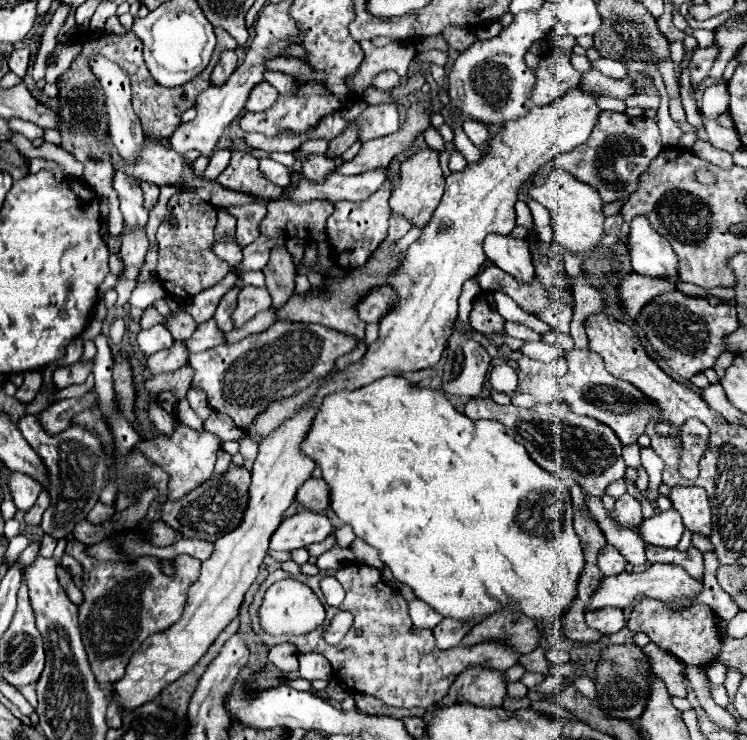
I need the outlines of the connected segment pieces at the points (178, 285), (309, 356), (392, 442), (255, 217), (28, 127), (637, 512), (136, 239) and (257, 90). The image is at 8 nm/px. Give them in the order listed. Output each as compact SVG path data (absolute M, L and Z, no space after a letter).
M179 192L169 200L167 210L175 218L175 224L171 224L169 220L163 220L157 230L157 242L159 242L157 278L167 290L167 294L187 302L201 290L221 282L223 276L229 272L229 264L225 260L219 260L211 252L213 232L217 222L217 208L195 196L183 198L183 192Z
M277 322L237 344L221 344L191 356L191 386L203 390L209 406L231 416L231 420L243 430L269 406L269 402L293 396L307 388L315 378L327 376L333 370L335 360L351 352L357 344L359 340L355 340L355 336L343 336L343 332L335 332L321 324Z
M385 376L385 378L375 380L375 384L367 384L357 390L341 390L341 392L325 396L305 440L301 442L301 452L313 458L315 464L323 472L323 480L329 484L329 492L331 492L329 508L337 514L339 520L353 526L355 536L363 538L369 546L377 548L383 564L391 568L393 576L399 582L409 584L419 600L423 600L425 604L441 612L443 616L449 616L455 620L473 618L475 622L481 622L485 616L493 614L505 604L517 604L523 614L543 622L545 634L549 636L551 646L561 642L563 612L569 608L571 600L577 596L577 580L585 564L581 542L573 530L571 494L569 490L565 490L563 482L557 476L551 476L551 472L543 472L543 468L539 468L531 460L531 456L527 456L527 450L523 448L523 444L507 436L503 424L499 424L497 420L471 420L465 414L457 412L441 390L417 386L403 376Z
M243 204L243 206L229 206L227 208L237 218L237 242L239 246L247 246L257 240L259 236L259 224L265 216L263 204Z
M9 118L7 120L7 126L13 130L13 132L19 132L23 136L27 136L29 140L35 140L39 136L43 136L43 130L33 124L33 122L27 122L27 120L21 120L21 118Z
M623 494L615 502L615 510L611 512L611 518L617 520L625 528L629 528L633 524L641 524L643 516L641 516L641 504L639 504L639 500L633 498L631 494Z
M129 230L123 238L123 246L121 246L121 258L125 262L125 266L143 266L145 262L145 254L147 254L149 242L147 236L143 232L133 232Z
M261 82L253 88L249 102L247 102L247 110L249 112L265 112L267 108L271 108L271 104L275 104L277 98L279 98L277 88L273 88L269 82Z

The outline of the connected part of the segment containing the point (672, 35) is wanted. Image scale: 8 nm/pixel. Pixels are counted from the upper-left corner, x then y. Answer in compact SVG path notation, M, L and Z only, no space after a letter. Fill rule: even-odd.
M667 6L665 8L665 12L657 18L657 24L659 24L659 30L663 32L663 36L667 36L667 40L671 40L671 42L675 42L675 40L685 40L685 32L681 32L681 30L677 30L675 26L673 26L673 8L671 6Z

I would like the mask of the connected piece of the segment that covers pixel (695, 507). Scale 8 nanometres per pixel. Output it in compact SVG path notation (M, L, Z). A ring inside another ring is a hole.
M673 486L669 492L673 508L681 514L683 524L691 532L711 534L711 510L703 488L699 486Z

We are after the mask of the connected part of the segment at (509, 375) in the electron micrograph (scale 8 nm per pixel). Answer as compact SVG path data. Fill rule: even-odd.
M499 364L499 366L495 366L495 368L491 370L489 382L491 382L493 390L511 394L511 392L515 392L515 388L517 388L517 372L515 372L509 364Z

